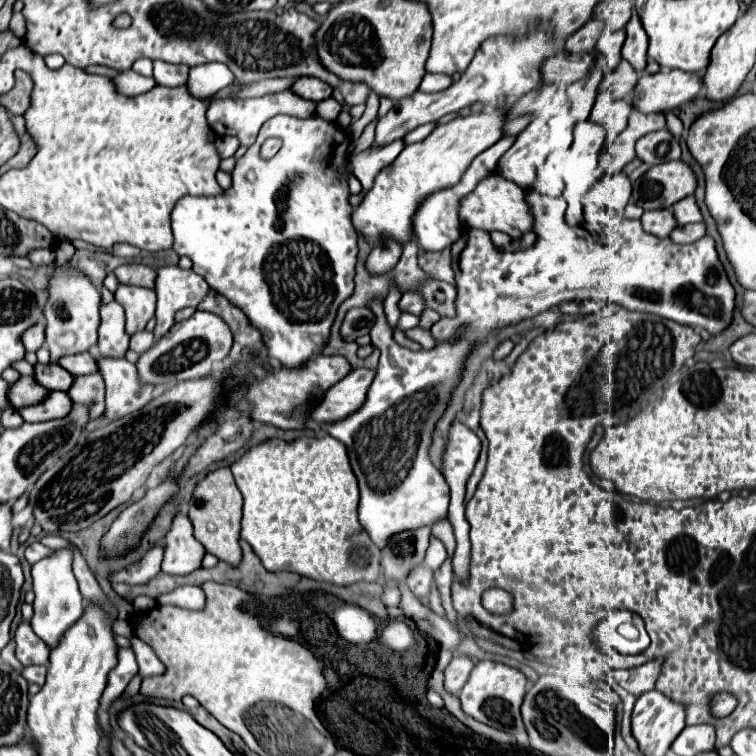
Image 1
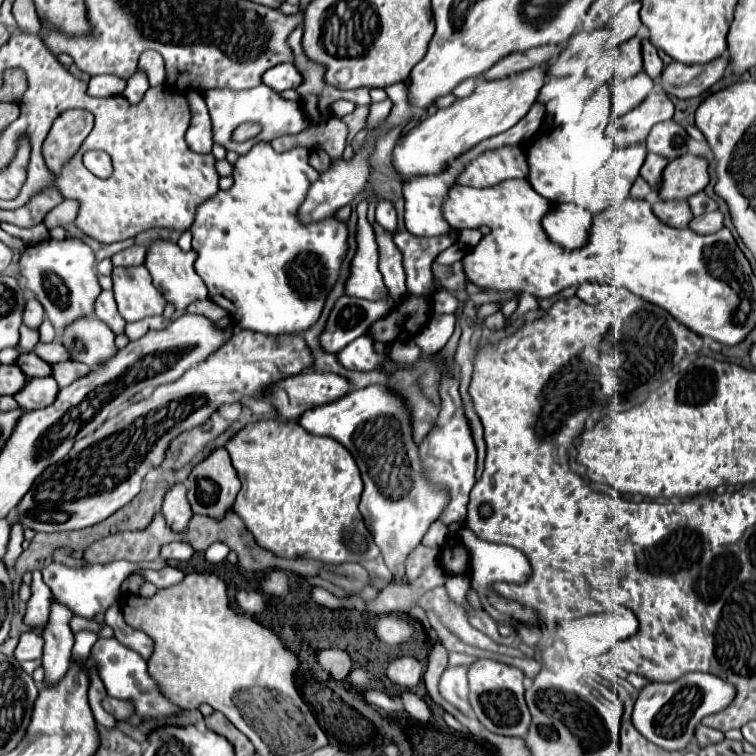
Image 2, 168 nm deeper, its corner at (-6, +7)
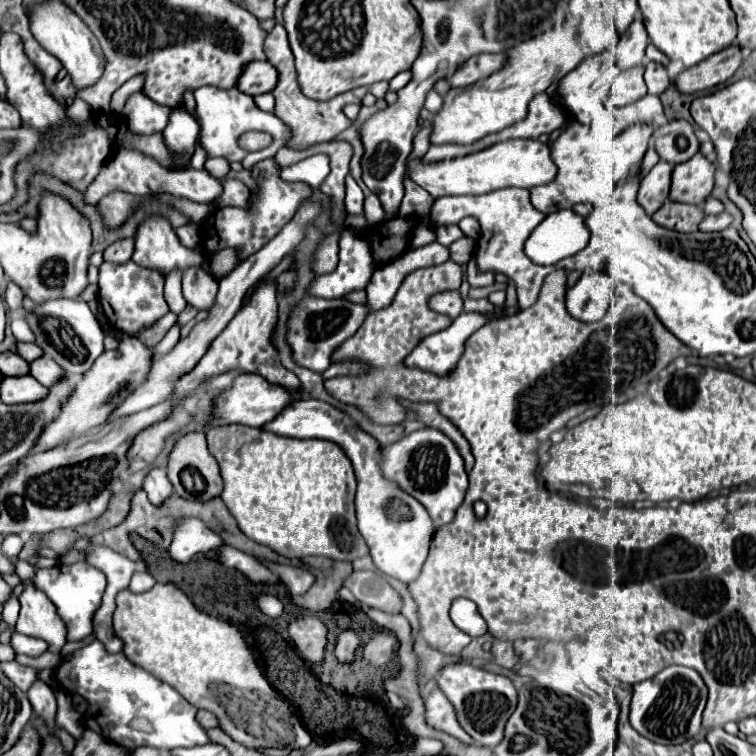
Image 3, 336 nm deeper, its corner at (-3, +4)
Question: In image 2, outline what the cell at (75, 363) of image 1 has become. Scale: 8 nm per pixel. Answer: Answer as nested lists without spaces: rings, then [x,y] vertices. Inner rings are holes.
[[[53,341],[53,343],[37,343],[33,351],[35,351],[35,355],[39,355],[47,363],[57,363],[57,361],[67,361],[69,359],[69,353],[57,341]]]

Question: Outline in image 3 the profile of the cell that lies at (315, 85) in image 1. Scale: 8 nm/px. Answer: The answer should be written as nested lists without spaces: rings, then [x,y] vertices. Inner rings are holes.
[[[252,62],[240,76],[238,90],[250,96],[272,92],[278,84],[278,72],[270,62]]]

